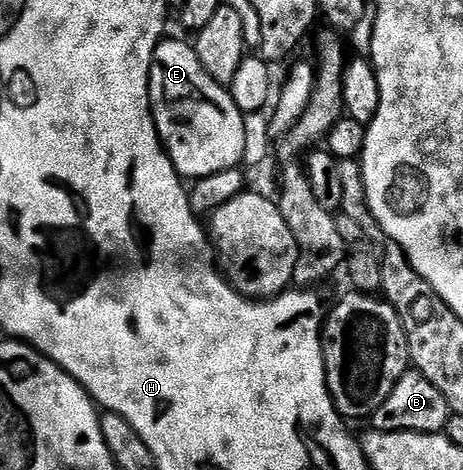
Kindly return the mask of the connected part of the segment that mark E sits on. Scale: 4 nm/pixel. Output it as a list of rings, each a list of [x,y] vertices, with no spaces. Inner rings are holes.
[[[167,37],[157,45],[151,62],[151,112],[159,139],[180,176],[191,181],[204,179],[213,173],[238,168],[243,163],[245,116],[237,109],[230,90],[217,85],[217,81],[205,73],[205,65],[201,65],[190,42],[182,43],[179,39]]]

